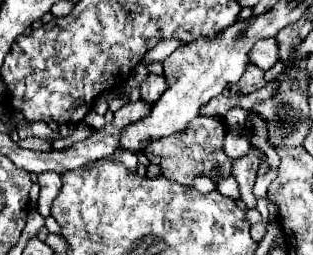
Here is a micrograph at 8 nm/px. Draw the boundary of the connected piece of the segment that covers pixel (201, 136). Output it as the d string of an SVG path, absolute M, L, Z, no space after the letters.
M197 117L197 121L193 121L193 125L189 125L189 129L173 135L173 137L165 137L161 141L153 141L153 145L149 145L149 149L145 149L145 155L149 157L151 163L161 167L161 173L181 185L193 187L193 179L199 175L207 175L213 181L219 179L227 179L231 177L231 169L233 169L233 159L225 155L223 151L223 139L225 139L227 127L223 123L223 117Z

